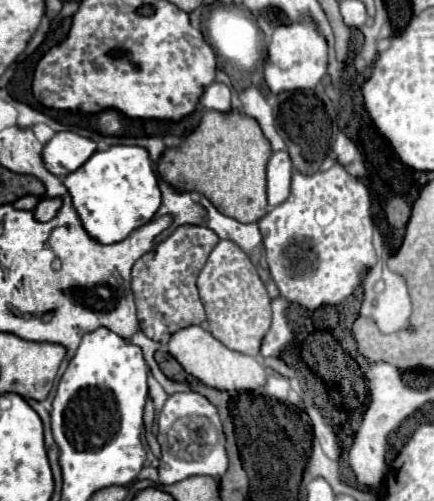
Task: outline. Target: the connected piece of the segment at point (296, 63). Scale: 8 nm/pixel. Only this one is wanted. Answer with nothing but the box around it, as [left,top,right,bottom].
[264,20,328,96]

